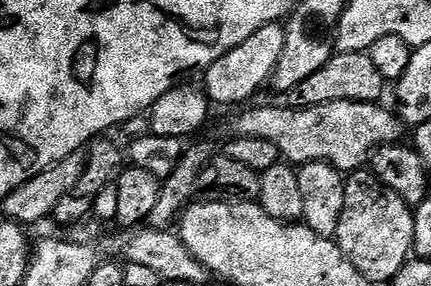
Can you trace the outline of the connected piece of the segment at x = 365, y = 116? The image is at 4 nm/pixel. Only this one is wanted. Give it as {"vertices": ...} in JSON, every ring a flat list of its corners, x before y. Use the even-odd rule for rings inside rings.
{"vertices":[[331,102,287,110,284,106,260,106,236,118,232,134,237,138,266,140,278,148,281,159,292,164,325,162,341,172,361,169,371,159,376,147,396,144,406,127,395,113,374,102]]}

